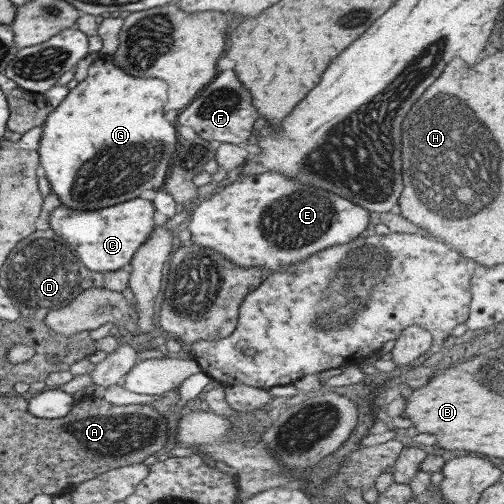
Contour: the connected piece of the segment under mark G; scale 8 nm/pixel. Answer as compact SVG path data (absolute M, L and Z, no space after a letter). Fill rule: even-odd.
M109 55L98 56L97 59L93 60L87 66L87 76L78 82L74 88L69 89L58 106L52 108L51 112L47 113L46 119L41 124L42 133L38 149L36 150L44 176L50 184L51 192L57 196L57 200L59 200L61 206L65 206L65 208L77 208L77 210L107 208L107 206L115 206L119 202L125 202L125 200L131 201L133 198L139 197L139 194L145 190L155 191L164 183L169 169L169 162L175 156L178 145L176 127L167 122L163 118L163 112L161 112L161 106L165 102L165 90L167 90L167 86L161 80L155 80L155 78L135 78L134 76L125 74L123 70L114 65Z

